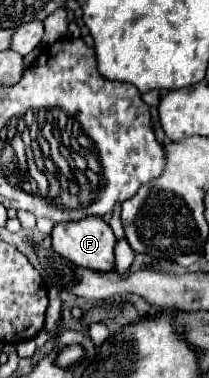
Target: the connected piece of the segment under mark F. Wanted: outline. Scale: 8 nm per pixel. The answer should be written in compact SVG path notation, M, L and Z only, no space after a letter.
M90 216L84 220L66 220L66 224L56 224L52 230L52 248L60 256L82 268L98 272L114 270L114 246L116 246L116 236L112 228L98 216Z

